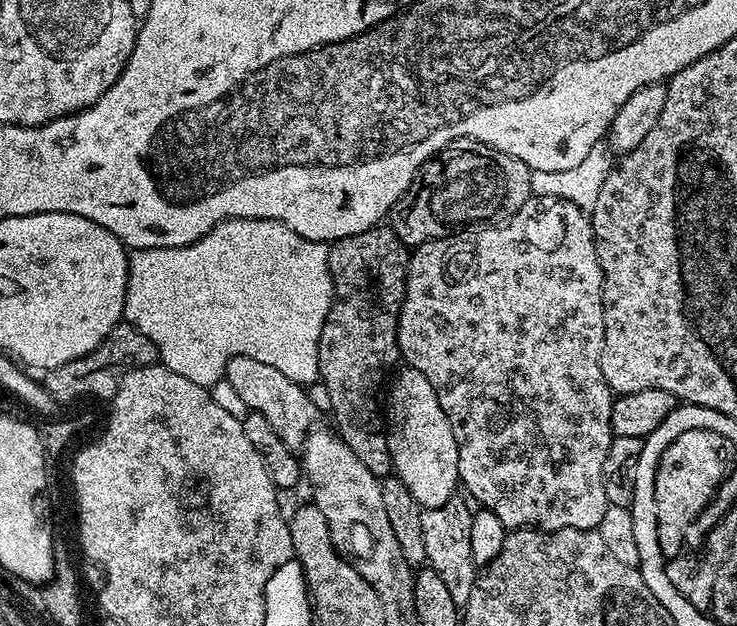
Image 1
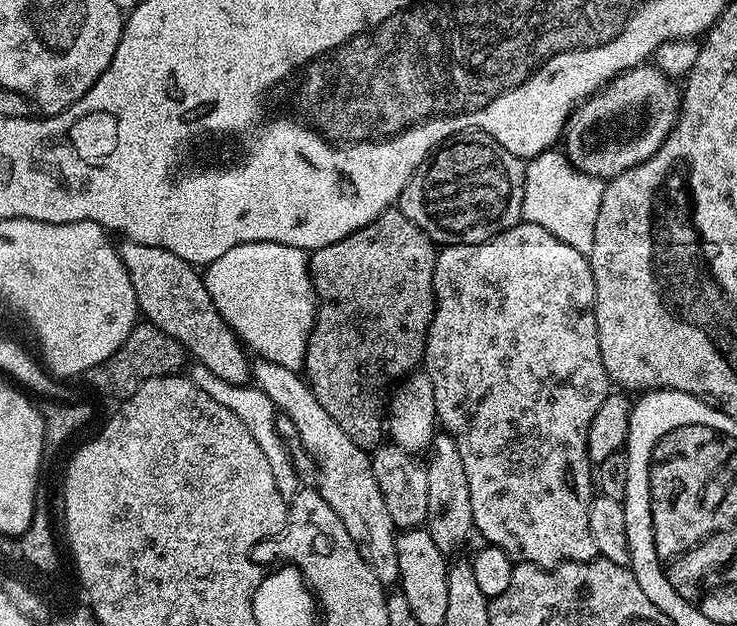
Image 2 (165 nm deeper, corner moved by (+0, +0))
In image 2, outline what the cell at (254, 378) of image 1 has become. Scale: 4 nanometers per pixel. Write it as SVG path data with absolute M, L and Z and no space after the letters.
M129 239L123 243L119 245L120 257L134 286L139 315L147 323L158 326L158 330L173 336L185 353L195 363L206 366L210 374L218 374L218 378L231 384L249 383L249 353L212 304L203 275L193 265L178 258L178 254L170 254L170 250Z

